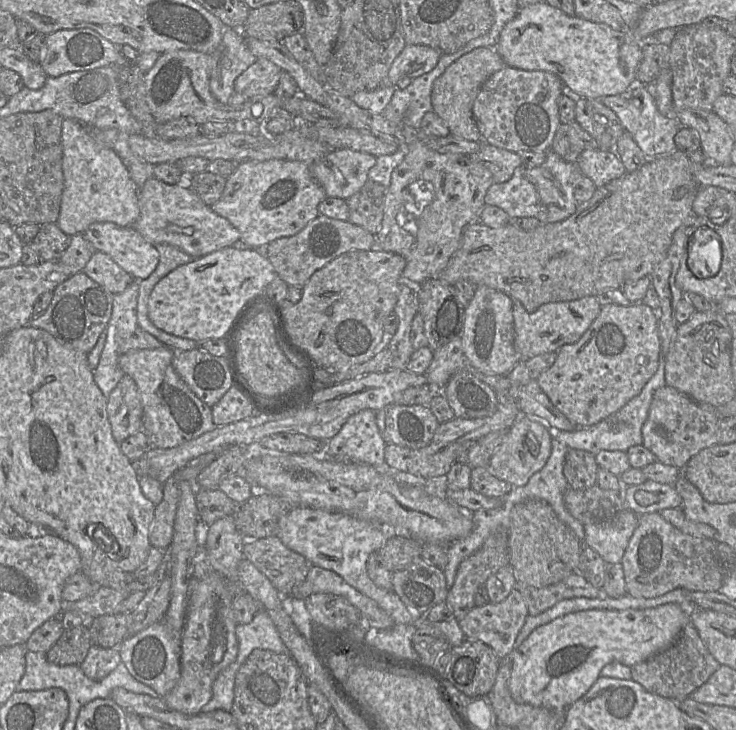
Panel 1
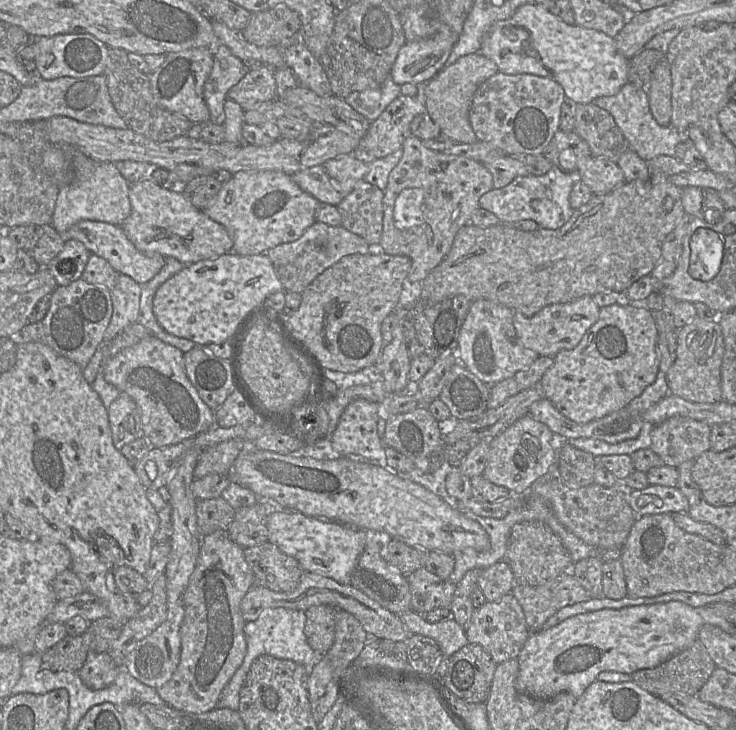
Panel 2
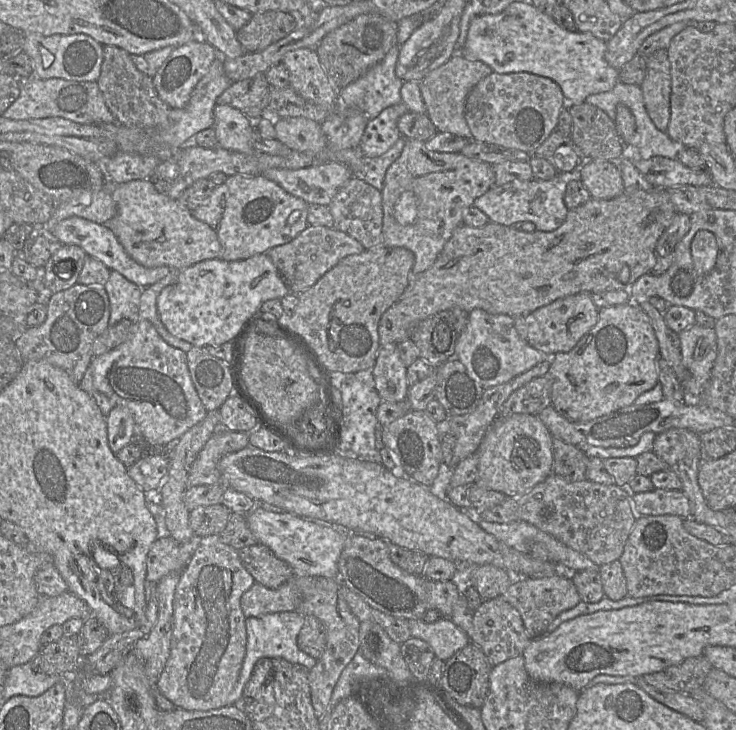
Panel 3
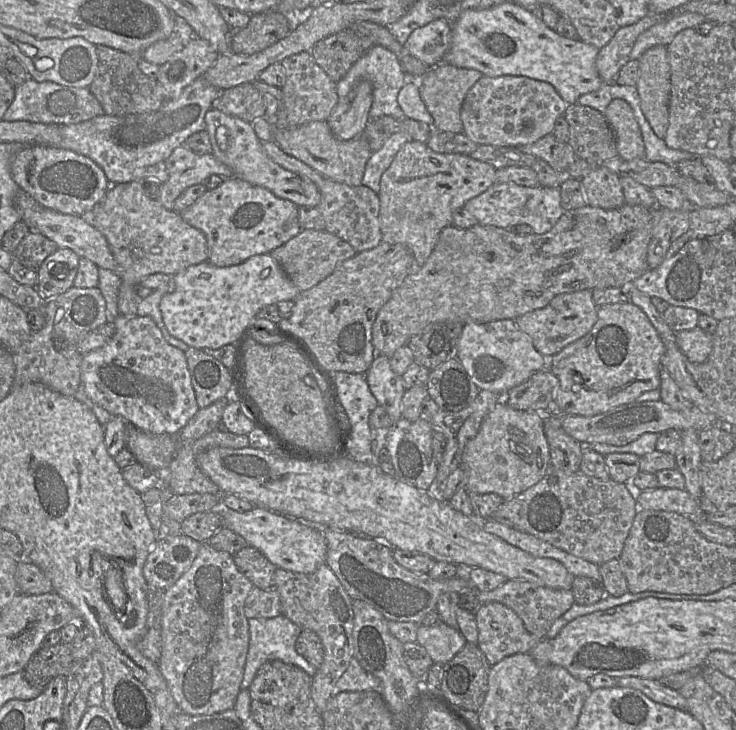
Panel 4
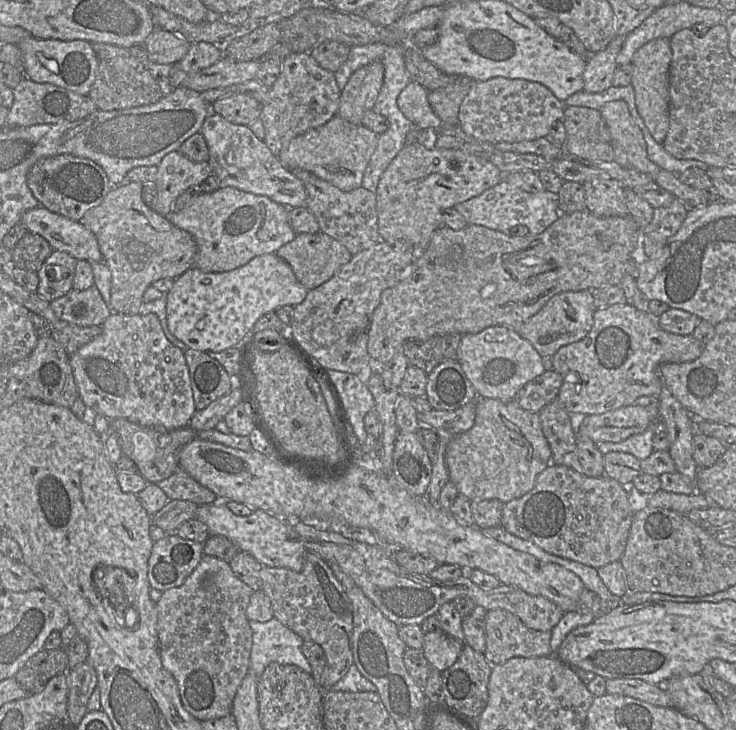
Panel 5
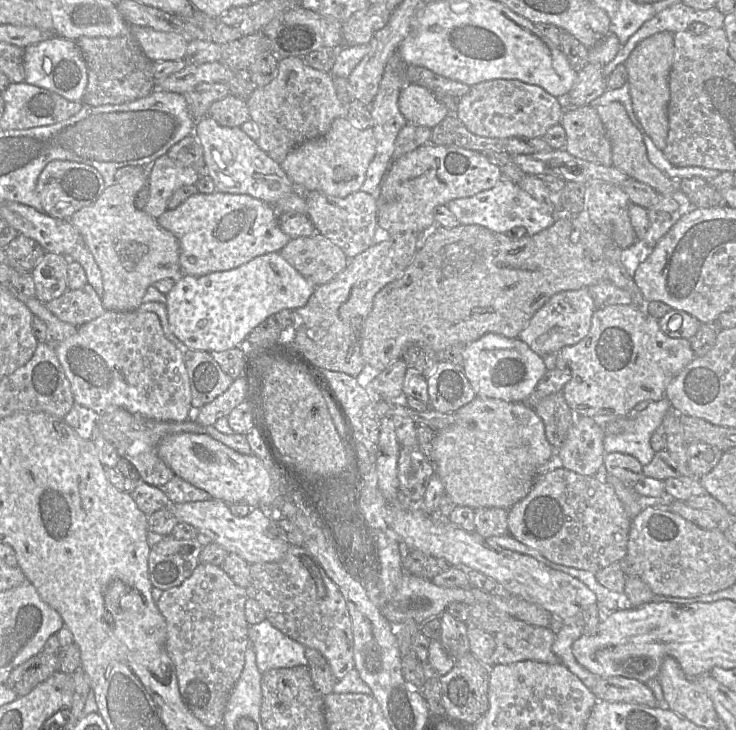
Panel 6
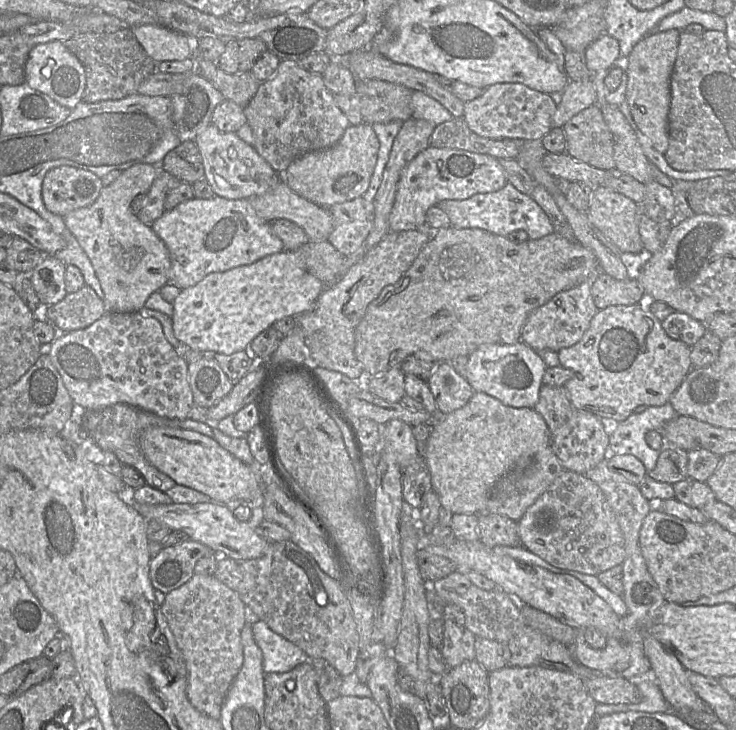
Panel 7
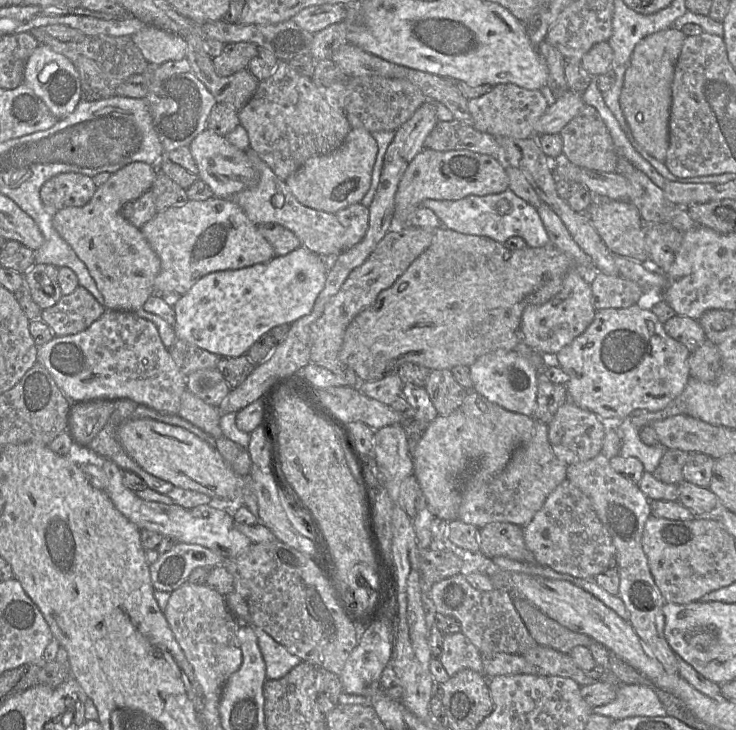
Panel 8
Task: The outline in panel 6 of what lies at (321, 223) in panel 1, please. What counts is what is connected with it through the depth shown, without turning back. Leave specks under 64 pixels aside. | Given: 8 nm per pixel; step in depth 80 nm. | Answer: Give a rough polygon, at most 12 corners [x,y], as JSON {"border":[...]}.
{"border":[[318,232],[290,239],[279,253],[313,286],[350,260]]}

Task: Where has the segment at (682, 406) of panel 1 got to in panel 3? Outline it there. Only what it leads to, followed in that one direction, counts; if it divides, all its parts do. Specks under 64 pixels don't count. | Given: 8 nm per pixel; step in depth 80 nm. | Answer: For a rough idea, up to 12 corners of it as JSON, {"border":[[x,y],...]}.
{"border":[[671,428],[655,436],[652,452],[675,469],[702,455],[698,433]]}

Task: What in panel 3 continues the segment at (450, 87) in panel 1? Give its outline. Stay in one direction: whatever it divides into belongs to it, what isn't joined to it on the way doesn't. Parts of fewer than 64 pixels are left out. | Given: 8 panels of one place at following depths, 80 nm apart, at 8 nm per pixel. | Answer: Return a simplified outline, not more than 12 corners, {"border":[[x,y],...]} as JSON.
{"border":[[455,53],[420,82],[438,132],[472,139],[465,102],[493,72]]}

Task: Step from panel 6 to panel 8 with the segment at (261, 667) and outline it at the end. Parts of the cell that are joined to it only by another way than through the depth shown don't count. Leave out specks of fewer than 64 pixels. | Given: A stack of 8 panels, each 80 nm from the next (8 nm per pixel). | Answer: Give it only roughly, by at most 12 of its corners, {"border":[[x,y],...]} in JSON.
{"border":[[263,629],[253,630],[267,679],[280,679],[301,663]]}

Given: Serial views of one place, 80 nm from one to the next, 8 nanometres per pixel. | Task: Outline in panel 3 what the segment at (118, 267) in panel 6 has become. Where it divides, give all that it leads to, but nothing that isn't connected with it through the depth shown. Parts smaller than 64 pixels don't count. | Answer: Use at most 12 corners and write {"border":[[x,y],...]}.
{"border":[[149,179],[113,185],[104,225],[148,268],[219,258],[208,224]]}

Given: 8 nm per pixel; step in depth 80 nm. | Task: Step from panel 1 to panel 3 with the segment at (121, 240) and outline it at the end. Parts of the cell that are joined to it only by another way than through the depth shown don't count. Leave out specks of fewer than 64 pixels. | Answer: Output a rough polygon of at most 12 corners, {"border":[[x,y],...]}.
{"border":[[72,216],[49,226],[62,244],[81,247],[141,288],[171,271],[128,255],[104,224]]}

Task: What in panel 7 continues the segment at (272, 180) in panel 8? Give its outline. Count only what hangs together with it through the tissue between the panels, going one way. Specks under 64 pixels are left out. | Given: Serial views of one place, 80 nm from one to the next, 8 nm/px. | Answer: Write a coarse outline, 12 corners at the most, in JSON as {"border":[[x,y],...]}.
{"border":[[283,180],[249,198],[264,221],[290,220],[311,242],[333,231],[328,208]]}

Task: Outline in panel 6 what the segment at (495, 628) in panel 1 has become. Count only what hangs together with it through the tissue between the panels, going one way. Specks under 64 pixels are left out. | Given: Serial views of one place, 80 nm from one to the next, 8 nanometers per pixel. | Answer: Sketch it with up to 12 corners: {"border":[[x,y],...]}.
{"border":[[509,617],[493,636],[496,664],[561,662],[549,627]]}

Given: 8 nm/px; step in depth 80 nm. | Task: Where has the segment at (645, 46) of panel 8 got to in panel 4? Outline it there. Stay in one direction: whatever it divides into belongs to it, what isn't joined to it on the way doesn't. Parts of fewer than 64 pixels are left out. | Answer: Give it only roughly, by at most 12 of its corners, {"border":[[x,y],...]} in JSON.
{"border":[[667,47],[639,58],[641,109],[656,136],[669,126],[671,70]]}

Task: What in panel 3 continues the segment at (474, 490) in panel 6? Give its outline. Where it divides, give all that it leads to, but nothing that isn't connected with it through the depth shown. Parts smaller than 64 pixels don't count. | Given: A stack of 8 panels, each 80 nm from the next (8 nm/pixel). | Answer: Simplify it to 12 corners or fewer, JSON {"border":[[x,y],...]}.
{"border":[[538,415],[497,417],[474,483],[507,497],[552,474]]}

